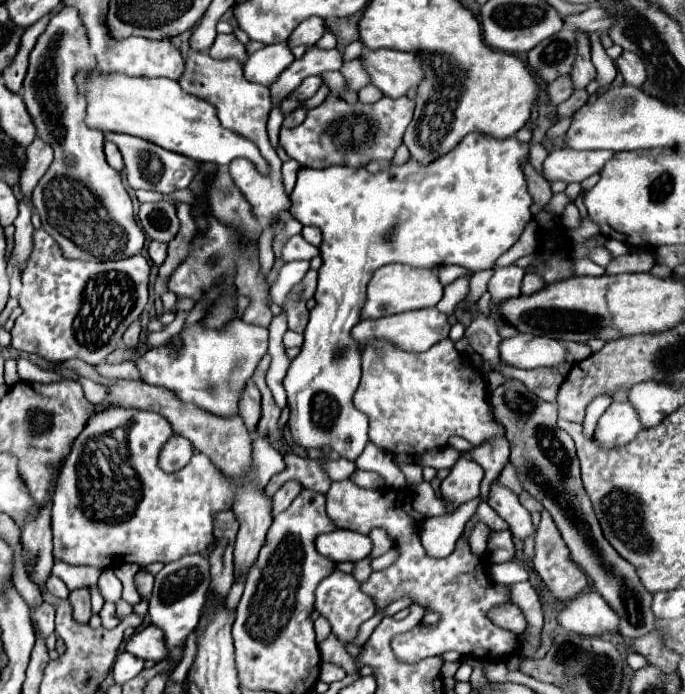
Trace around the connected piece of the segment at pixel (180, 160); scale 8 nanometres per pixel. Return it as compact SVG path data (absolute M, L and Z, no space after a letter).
M104 134L104 136L106 136L106 140L114 142L118 146L118 150L122 152L124 166L126 166L126 178L134 190L154 190L160 194L170 194L174 190L188 188L188 184L192 182L192 178L198 170L196 160L188 160L188 156L168 152L148 140L128 136L128 134Z

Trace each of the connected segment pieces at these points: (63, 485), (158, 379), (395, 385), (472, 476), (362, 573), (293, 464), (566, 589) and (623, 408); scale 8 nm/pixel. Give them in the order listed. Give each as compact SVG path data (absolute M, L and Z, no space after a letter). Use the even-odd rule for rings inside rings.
M108 404L108 408L102 408L88 420L88 426L74 440L72 452L60 470L56 492L52 496L54 560L62 560L72 566L105 569L110 564L118 566L121 563L138 566L148 566L152 562L170 564L188 552L206 550L206 546L212 542L212 518L216 512L228 510L232 506L236 484L224 478L206 456L192 456L184 470L176 474L162 472L158 468L158 452L170 436L172 428L164 416L136 408L120 408L116 404ZM116 428L126 430L126 450L122 450L122 454L118 448L114 450Z
M232 320L222 330L208 330L200 322L182 332L184 348L174 354L168 346L152 348L136 362L146 384L164 386L172 390L182 402L194 402L200 408L218 414L238 414L240 390L252 376L260 358L268 352L268 330L246 324L244 320Z
M446 338L438 344L434 344L430 350L426 352L420 352L420 354L414 354L414 352L402 352L386 342L376 342L380 346L368 346L362 354L362 382L354 394L354 406L364 412L370 420L370 440L380 446L380 448L386 448L390 450L392 454L408 454L408 456L414 456L414 454L422 454L426 450L434 450L434 448L442 448L446 446L448 438L452 436L460 436L464 440L468 440L472 446L476 444L482 444L484 440L492 440L492 436L504 436L504 428L500 428L500 424L496 424L496 420L492 420L492 404L488 400L488 386L486 386L486 380L482 378L480 372L476 372L476 368L468 362L468 356L460 356L460 352L454 348L452 340Z
M460 456L450 474L442 480L442 498L452 506L460 506L462 502L476 498L480 494L482 476L484 472L480 464L472 464Z
M364 558L354 563L353 576L360 583L365 582L372 573L372 568L370 564L371 558Z
M286 454L284 456L286 468L280 474L274 474L268 482L268 486L264 488L264 494L272 496L284 482L288 480L298 480L304 488L308 490L316 490L320 494L326 494L330 488L330 478L326 476L326 472L320 466L320 460L312 460L312 458L300 458L296 454Z
M542 510L542 520L540 520L540 528L538 528L538 534L536 534L536 546L534 546L534 570L540 574L542 582L550 588L550 592L554 594L556 600L560 602L566 602L570 600L572 596L580 594L584 590L584 586L588 584L586 580L586 574L570 560L570 554L568 554L568 546L564 544L552 516L548 516L548 510Z
M612 402L610 408L598 420L594 440L604 450L612 450L630 444L638 432L640 432L640 420L630 402L624 404Z

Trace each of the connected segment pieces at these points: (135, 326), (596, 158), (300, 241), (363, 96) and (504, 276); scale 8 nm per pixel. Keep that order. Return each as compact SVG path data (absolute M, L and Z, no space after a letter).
M140 320L132 322L132 326L128 326L128 330L124 332L124 344L126 346L136 346L140 342L140 332L142 332Z
M560 148L560 150L552 150L544 164L542 164L542 172L544 180L548 182L582 182L584 178L596 174L602 170L604 162L608 158L612 158L614 152L608 150L588 150L588 152L578 152L578 150L570 150L570 148Z
M301 234L290 238L282 249L282 259L285 262L292 260L311 260L314 256L320 256L320 250L312 244L308 244Z
M368 84L368 86L364 86L364 88L358 92L358 98L360 98L360 102L364 102L364 104L372 104L372 102L376 102L376 100L382 98L382 92L380 92L376 86Z
M516 264L506 266L506 268L496 268L494 276L488 282L488 290L492 292L492 302L500 302L500 300L518 296L524 274L526 270L522 270Z

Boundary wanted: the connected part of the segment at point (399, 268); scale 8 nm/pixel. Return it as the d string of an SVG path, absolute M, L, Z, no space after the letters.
M388 264L374 272L372 280L368 282L366 290L366 302L362 308L362 320L372 320L380 316L400 314L408 310L420 310L428 306L436 306L436 302L442 298L442 286L438 282L436 272L432 270L420 270L410 268L404 264Z

